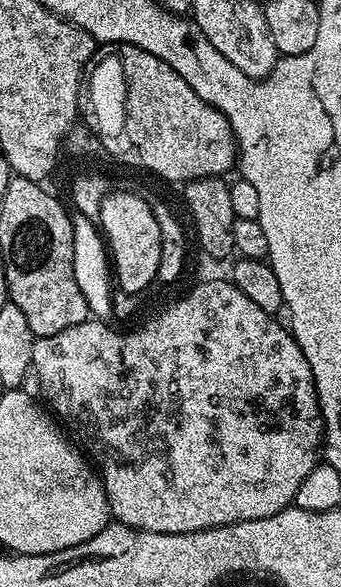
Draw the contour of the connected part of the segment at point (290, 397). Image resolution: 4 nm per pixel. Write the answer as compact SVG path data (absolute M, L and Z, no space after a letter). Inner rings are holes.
M223 280L202 282L192 287L179 302L172 303L167 310L160 311L151 322L144 323L131 334L121 334L105 321L87 320L72 328L64 328L64 332L56 332L56 336L35 338L32 348L33 377L38 377L39 388L50 401L49 409L61 419L64 426L66 421L65 429L75 439L78 437L86 445L85 453L92 462L94 457L93 465L100 471L113 521L148 532L187 534L244 520L276 516L276 512L287 509L293 503L296 488L300 488L304 476L308 476L308 472L319 465L324 427L308 360L304 360L304 352L300 352L300 344L296 344L293 334L283 323L281 326L278 320L275 315L264 312L264 308L248 300L248 296L244 296L244 292L240 292L240 288L236 288L233 282Z

